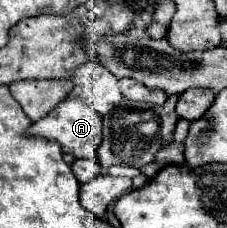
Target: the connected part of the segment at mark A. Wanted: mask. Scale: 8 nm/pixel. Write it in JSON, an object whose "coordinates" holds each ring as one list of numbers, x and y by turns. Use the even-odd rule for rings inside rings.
{"coordinates":[[68,97,56,109,52,109,46,117,32,123,28,133,58,141,62,145,62,151,72,153,74,157,96,157,96,149,102,141,102,117,80,97]]}

